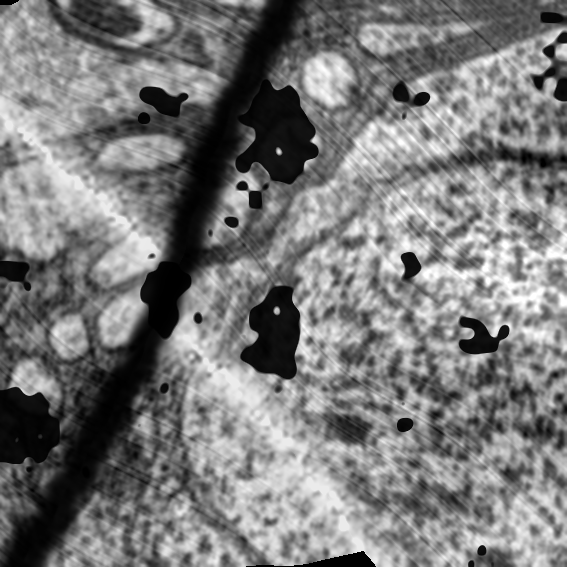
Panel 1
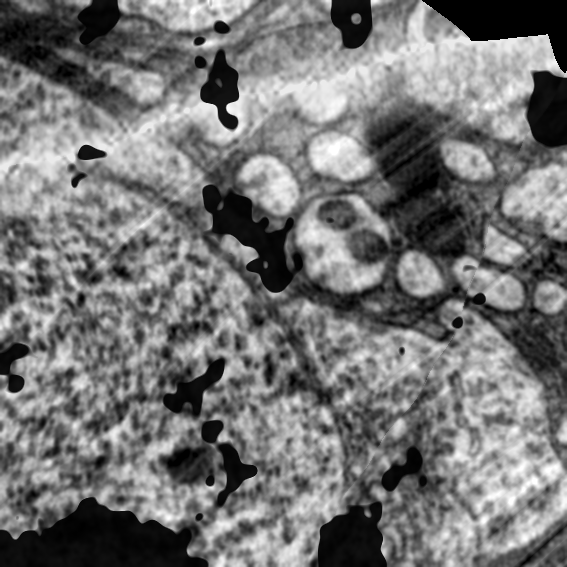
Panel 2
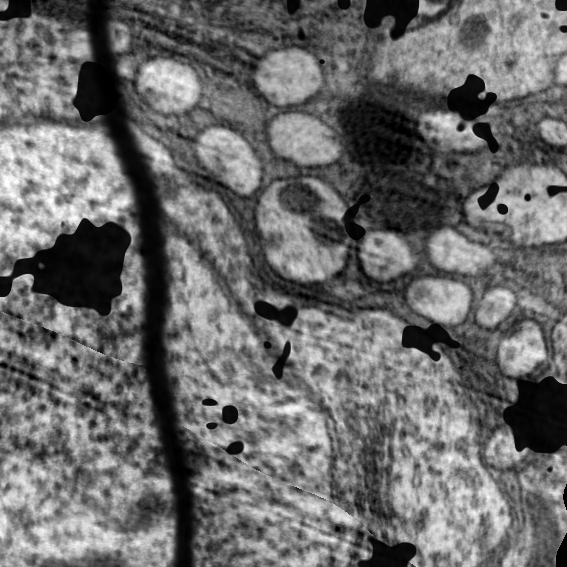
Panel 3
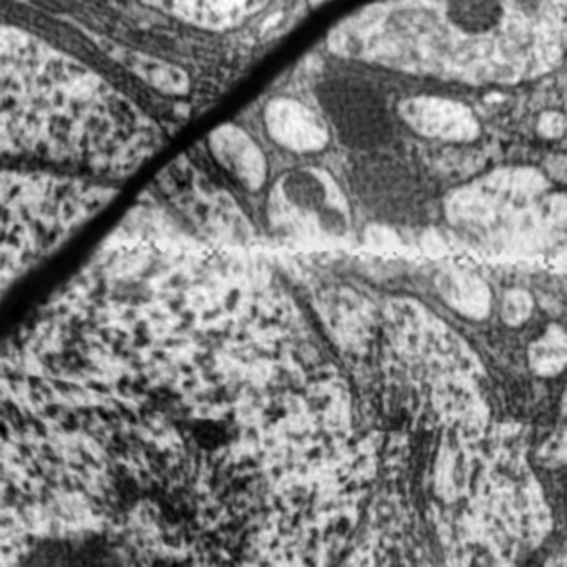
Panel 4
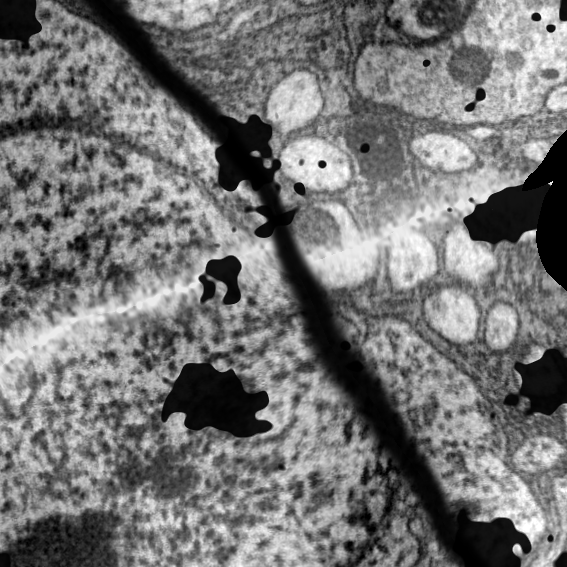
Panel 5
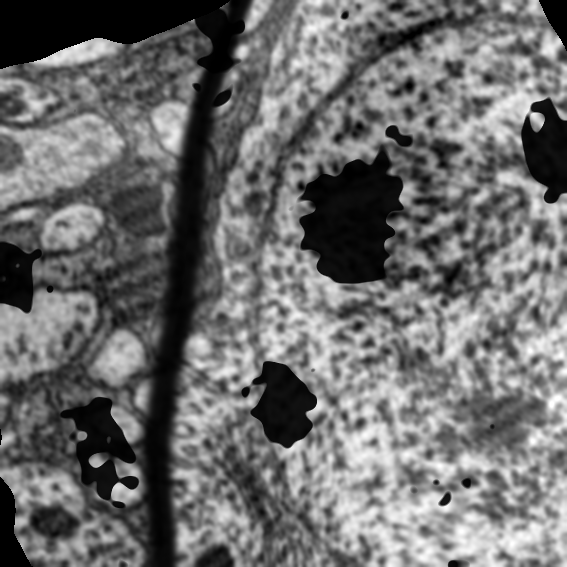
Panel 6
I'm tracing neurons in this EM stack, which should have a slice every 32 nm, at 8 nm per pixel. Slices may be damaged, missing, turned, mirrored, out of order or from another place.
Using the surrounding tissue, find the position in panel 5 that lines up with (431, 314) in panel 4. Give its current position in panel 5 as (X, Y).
(414, 336)

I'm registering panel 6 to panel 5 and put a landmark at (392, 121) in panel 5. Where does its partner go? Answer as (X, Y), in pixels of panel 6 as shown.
(106, 181)

